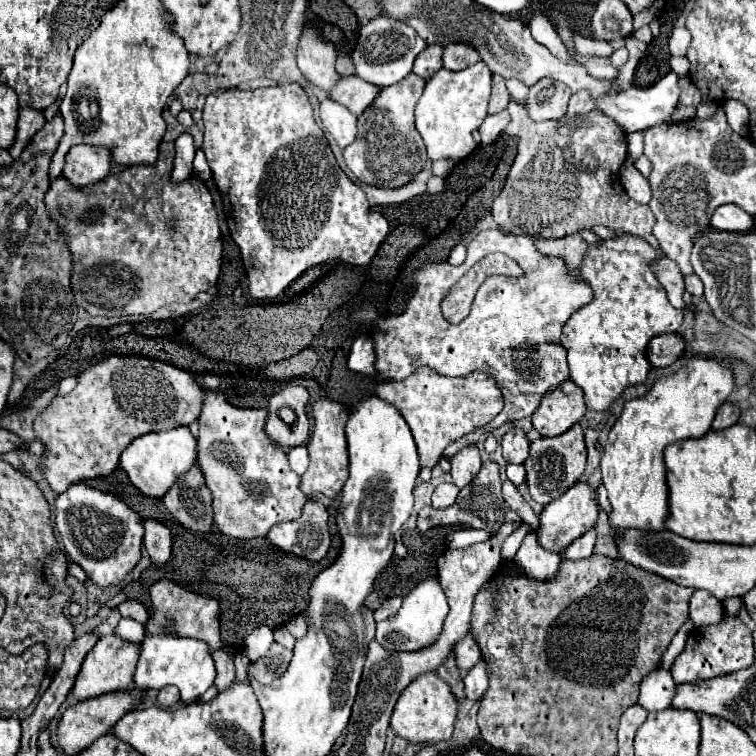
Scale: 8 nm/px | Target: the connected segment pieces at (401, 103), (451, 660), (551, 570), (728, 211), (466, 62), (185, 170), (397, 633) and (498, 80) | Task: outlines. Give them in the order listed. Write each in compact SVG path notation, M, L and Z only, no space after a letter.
M409 74L401 82L381 88L373 104L357 118L357 138L343 150L343 158L359 182L379 188L399 188L421 172L427 162L427 152L415 130L413 112L423 88L425 80L417 74Z
M451 652L449 658L441 664L441 668L437 668L437 674L449 682L455 698L461 702L465 700L465 692L463 692L463 680L461 680L461 674L459 674L459 668L455 666L455 654Z
M531 530L531 532L527 532L527 536L523 538L521 548L517 550L515 562L521 564L521 568L523 568L525 572L529 572L533 578L537 578L537 580L547 580L549 576L553 578L553 576L557 574L561 556L555 554L555 552L545 550L545 548L537 542L535 532Z
M725 204L713 212L711 226L723 232L747 232L753 226L753 220L737 204Z
M449 44L445 46L443 66L447 70L463 70L471 64L481 62L481 54L471 44Z
M181 134L175 142L175 164L171 172L173 182L187 180L193 174L193 156L195 156L193 138L189 134Z
M425 578L421 580L403 600L403 606L399 612L383 622L377 622L377 642L393 652L417 652L421 648L427 648L429 644L437 642L437 636L441 634L445 616L449 612L449 604L445 598L445 592L437 578Z
M493 74L493 86L491 86L491 100L489 100L489 108L487 114L495 114L499 110L503 110L507 104L511 102L511 96L505 88L505 80L499 74Z

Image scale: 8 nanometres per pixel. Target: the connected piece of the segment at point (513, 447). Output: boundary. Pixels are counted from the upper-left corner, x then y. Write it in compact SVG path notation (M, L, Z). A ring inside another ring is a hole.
M511 428L503 436L501 448L503 448L503 458L507 464L523 464L529 456L529 440L525 432L519 428Z

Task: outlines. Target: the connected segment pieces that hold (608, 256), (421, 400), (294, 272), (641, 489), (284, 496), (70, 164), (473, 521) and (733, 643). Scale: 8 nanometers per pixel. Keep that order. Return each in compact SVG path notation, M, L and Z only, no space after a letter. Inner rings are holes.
M617 234L615 238L607 238L601 244L589 244L589 252L585 252L585 260L581 260L579 276L591 286L593 300L573 312L565 322L561 346L567 350L571 380L583 390L583 398L589 410L607 410L627 386L645 382L651 370L645 354L647 344L659 334L675 332L683 322L683 310L677 310L669 304L667 294L653 272L653 264L661 256L661 250L651 248L641 238L633 234Z
M419 368L417 372L413 372L413 376L401 382L385 383L376 383L357 374L355 376L369 384L375 384L373 390L367 390L361 398L374 393L381 396L383 400L391 402L393 406L397 406L397 410L403 414L403 418L407 420L413 432L421 466L429 466L429 468L433 468L441 460L443 450L451 442L463 438L475 428L485 426L503 410L501 390L497 388L493 376L485 372L471 372L461 378L447 378L447 376L439 376L431 368ZM397 388L399 388L399 400L397 400Z
M299 84L255 90L215 90L205 100L203 124L203 152L221 200L227 206L229 232L241 250L253 298L279 296L307 268L325 260L337 258L355 266L371 262L379 244L387 238L389 222L379 212L371 214L365 192L339 168L327 138L315 122L307 92Z
M693 354L677 372L655 380L647 394L625 402L623 414L609 432L599 466L613 508L609 516L611 534L615 534L615 528L665 528L669 490L663 450L673 442L707 434L717 408L727 400L733 384L733 372L717 356Z
M203 390L203 408L197 420L197 462L213 492L215 526L241 540L267 536L277 522L297 520L309 500L301 494L301 476L289 468L287 452L265 434L267 416L265 408L235 408L223 396Z
M79 144L71 146L65 156L63 176L77 188L101 182L109 172L111 172L111 150L105 146Z
M487 462L481 472L473 478L471 486L465 486L459 496L457 502L447 508L447 510L435 510L431 506L425 506L419 510L417 514L417 530L419 532L427 532L429 528L437 526L439 522L449 522L449 524L465 524L469 528L477 528L477 530L485 530L489 534L495 534L501 524L505 522L505 502L501 496L501 480L499 480L499 466L495 462Z
M723 616L719 624L695 626L689 632L683 652L675 658L671 666L671 676L675 684L699 682L699 680L709 680L715 676L723 676L723 674L731 674L731 672L749 668L753 662L755 662L755 652L753 652L751 630L739 618Z

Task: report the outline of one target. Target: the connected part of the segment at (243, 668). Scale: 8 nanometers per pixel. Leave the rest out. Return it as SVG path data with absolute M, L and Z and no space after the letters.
M237 654L233 660L235 660L235 670L237 670L237 682L243 682L245 676L247 676L247 664L249 664L249 658L243 656L243 654Z

